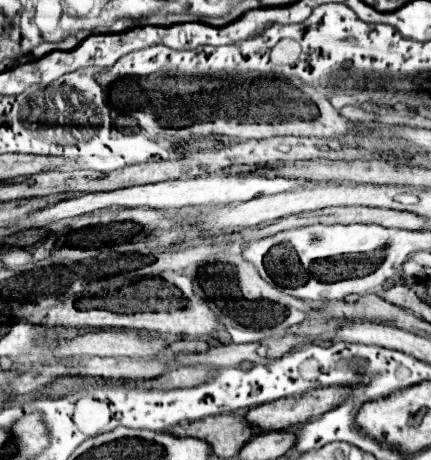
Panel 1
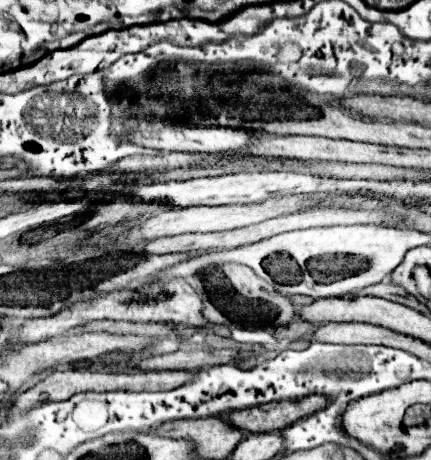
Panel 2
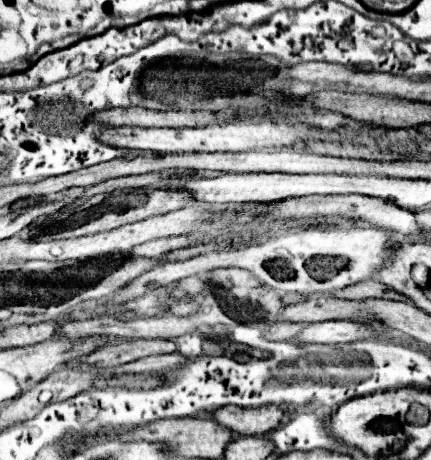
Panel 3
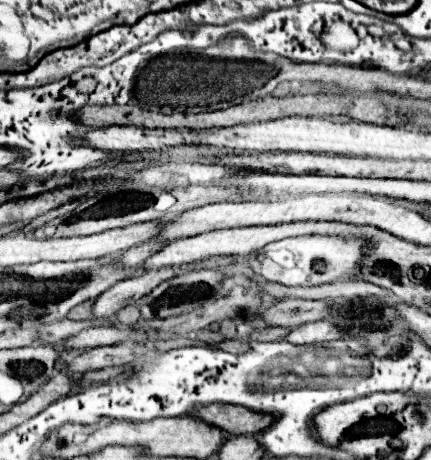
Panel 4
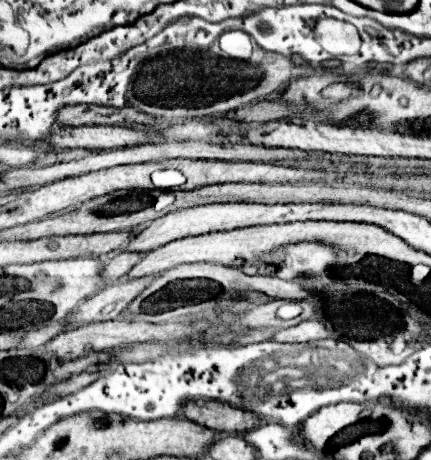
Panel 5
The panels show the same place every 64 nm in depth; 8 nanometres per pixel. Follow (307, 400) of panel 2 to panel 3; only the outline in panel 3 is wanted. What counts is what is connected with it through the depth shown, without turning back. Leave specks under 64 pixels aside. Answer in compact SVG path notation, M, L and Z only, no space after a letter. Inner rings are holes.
M224 406L214 412L214 420L238 434L266 434L282 422L282 408L260 406L260 408L238 408Z

